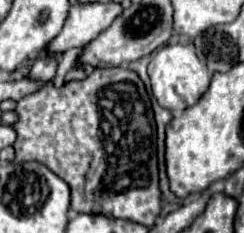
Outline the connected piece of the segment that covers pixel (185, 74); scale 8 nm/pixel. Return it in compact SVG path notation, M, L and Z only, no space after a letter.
M166 44L164 48L160 48L148 64L148 74L152 80L152 94L156 96L158 104L170 112L180 112L196 104L200 96L208 90L212 78L212 72L204 66L204 62L198 60L192 44Z

